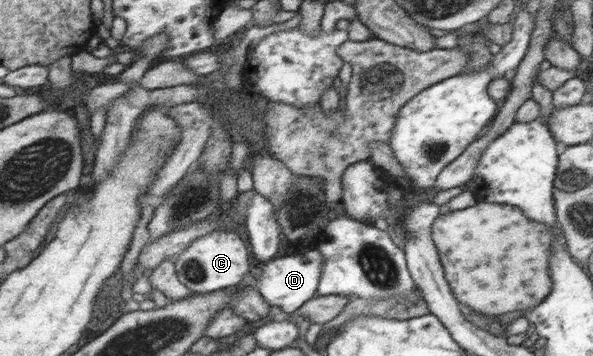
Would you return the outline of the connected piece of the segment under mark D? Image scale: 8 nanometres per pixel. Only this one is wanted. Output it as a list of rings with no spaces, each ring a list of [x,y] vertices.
[[[309,249],[300,255],[286,255],[273,259],[263,266],[263,271],[254,283],[257,290],[272,304],[279,313],[289,314],[306,300],[316,296],[318,280],[322,269],[322,258],[317,249]]]

